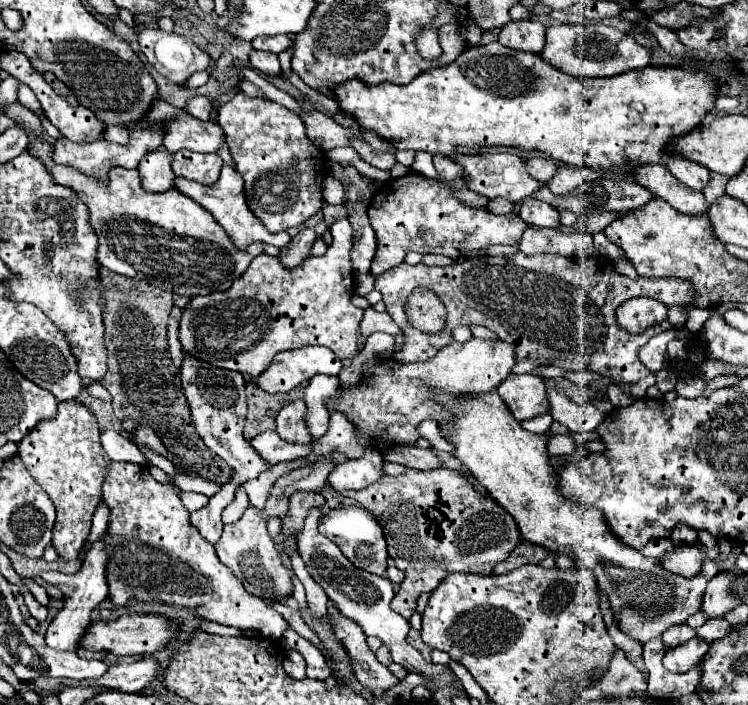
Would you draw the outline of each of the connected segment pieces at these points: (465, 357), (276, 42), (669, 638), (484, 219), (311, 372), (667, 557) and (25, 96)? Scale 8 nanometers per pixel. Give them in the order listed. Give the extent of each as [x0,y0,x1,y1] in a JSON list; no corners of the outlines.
[[327,337,517,447],[253,35,291,53],[663,625,695,649],[369,173,525,275],[255,347,343,393],[659,543,705,577],[17,85,43,115]]

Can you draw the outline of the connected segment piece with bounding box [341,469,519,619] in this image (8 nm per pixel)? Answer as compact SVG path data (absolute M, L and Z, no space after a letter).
M407 469L403 475L383 475L379 481L361 491L341 491L343 495L361 503L367 511L371 511L387 539L389 557L395 565L405 573L405 579L391 601L391 609L405 619L417 607L417 599L423 591L433 591L449 573L477 573L491 575L493 567L507 559L513 547L519 543L519 527L515 519L493 499L477 493L471 483L459 473L451 469L433 469L433 471L417 471Z

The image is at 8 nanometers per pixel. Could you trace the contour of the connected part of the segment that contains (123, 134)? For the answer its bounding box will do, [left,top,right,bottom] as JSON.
[104,126,129,145]

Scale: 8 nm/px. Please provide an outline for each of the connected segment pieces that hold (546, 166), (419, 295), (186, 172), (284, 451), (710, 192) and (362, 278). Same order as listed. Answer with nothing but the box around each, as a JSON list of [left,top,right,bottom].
[[527,157,557,183],[407,287,446,333],[173,151,223,183],[251,429,317,463],[703,173,727,205],[355,273,374,296]]

